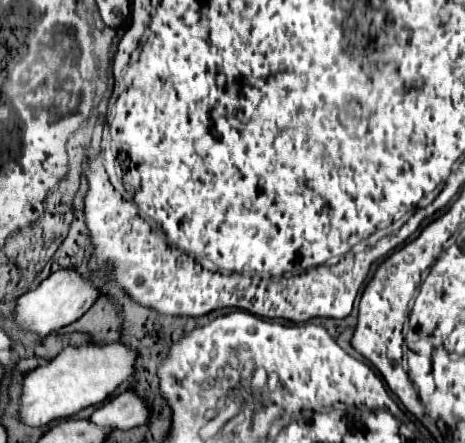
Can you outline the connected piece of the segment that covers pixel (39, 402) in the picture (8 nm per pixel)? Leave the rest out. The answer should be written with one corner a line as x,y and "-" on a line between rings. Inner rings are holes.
121,343
107,345
81,345
79,349
67,347
47,365
37,367
23,375
21,399
17,409
17,421
29,427
43,427
55,419
67,419
83,407
101,403
121,383
133,375
135,353

